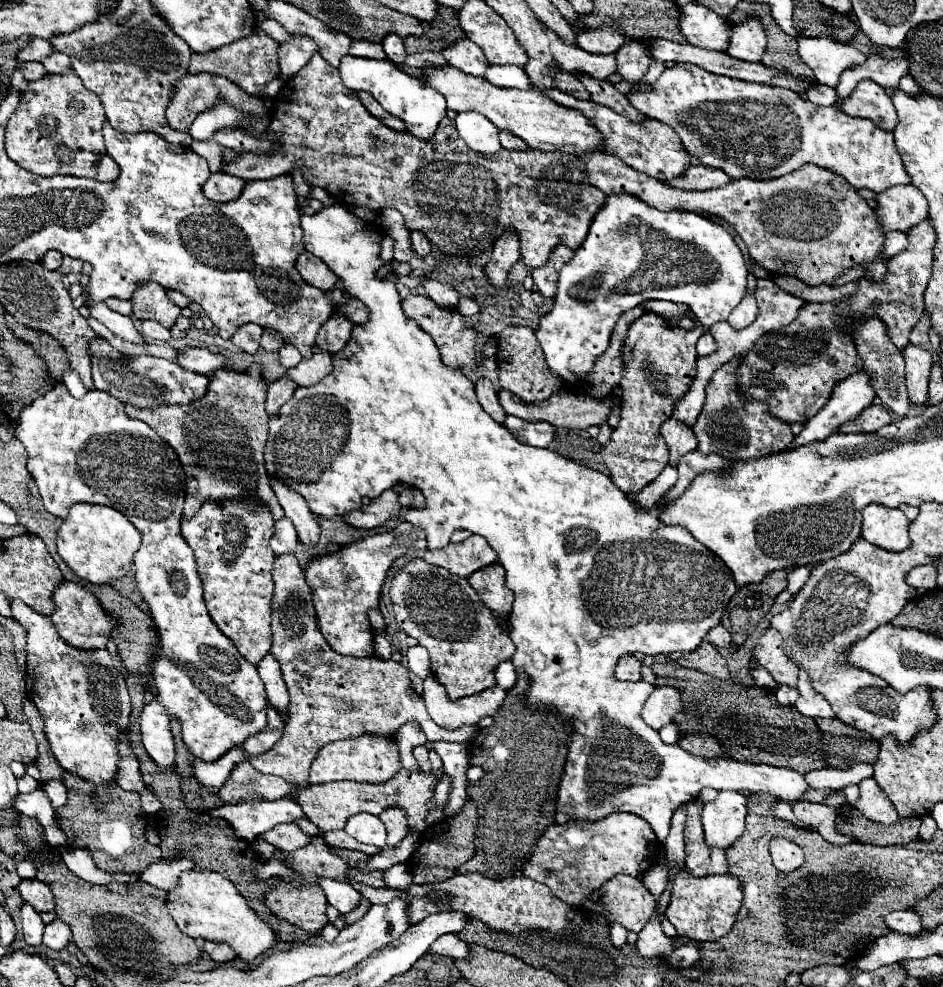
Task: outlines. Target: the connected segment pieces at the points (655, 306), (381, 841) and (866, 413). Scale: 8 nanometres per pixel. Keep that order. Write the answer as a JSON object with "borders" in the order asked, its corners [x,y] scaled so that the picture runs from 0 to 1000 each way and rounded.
{"borders":[[[[686,305],[684,307],[684,315],[703,319],[709,327],[722,329],[724,333],[733,333],[735,331],[735,325],[731,323],[729,309],[716,309],[712,305]]],[[[381,824],[368,830],[366,834],[366,844],[376,848],[383,854],[393,854],[400,858],[408,858],[410,848],[408,848],[408,836],[404,834],[402,828],[396,828],[391,824]]],[[[925,409],[924,412],[915,414],[907,427],[898,427],[890,433],[892,439],[924,439],[934,435],[936,431],[946,429],[944,416],[934,412],[934,410]]]]}

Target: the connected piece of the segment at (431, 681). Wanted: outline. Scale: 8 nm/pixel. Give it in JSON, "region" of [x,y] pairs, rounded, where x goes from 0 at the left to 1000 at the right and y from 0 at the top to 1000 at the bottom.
{"region":[[[453,684],[449,690],[449,710],[453,712],[453,720],[459,730],[474,739],[506,735],[510,726],[523,724],[533,714],[536,704],[538,700],[531,696],[521,696],[493,708],[476,708],[472,696],[459,684]]]}

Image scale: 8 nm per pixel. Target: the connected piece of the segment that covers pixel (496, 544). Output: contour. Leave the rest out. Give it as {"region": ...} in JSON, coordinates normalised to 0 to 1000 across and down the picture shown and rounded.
{"region":[[[340,212],[334,218],[321,218],[319,220],[319,230],[321,230],[321,248],[330,258],[336,258],[338,262],[343,262],[343,266],[347,266],[349,273],[353,273],[364,289],[364,295],[368,295],[372,301],[381,303],[383,307],[387,307],[389,315],[391,315],[391,323],[387,329],[376,329],[372,335],[372,343],[368,345],[368,350],[357,356],[353,360],[353,378],[349,378],[345,384],[340,384],[338,388],[330,390],[330,392],[315,392],[313,400],[296,414],[296,418],[292,422],[285,425],[285,445],[283,445],[283,453],[281,453],[281,473],[287,481],[292,481],[294,485],[298,485],[304,493],[313,495],[315,499],[319,499],[323,504],[323,508],[328,510],[330,518],[334,522],[343,522],[343,524],[355,524],[355,522],[366,522],[370,518],[376,518],[383,514],[383,504],[396,506],[402,503],[406,497],[419,493],[421,489],[438,489],[442,495],[446,495],[449,504],[451,504],[452,512],[450,515],[435,515],[429,522],[429,527],[451,536],[453,540],[453,548],[455,548],[455,556],[466,556],[476,552],[476,546],[480,542],[480,538],[485,536],[493,536],[502,542],[510,542],[516,546],[516,550],[527,558],[529,562],[529,570],[536,574],[536,585],[538,585],[538,595],[546,601],[546,611],[544,611],[544,619],[542,619],[542,639],[540,645],[546,651],[548,660],[542,666],[546,676],[555,676],[559,680],[559,684],[563,686],[563,696],[559,700],[559,712],[569,718],[569,716],[586,716],[595,728],[606,728],[608,733],[608,751],[603,755],[603,763],[601,763],[601,771],[599,771],[599,779],[597,779],[597,787],[593,793],[593,803],[591,803],[591,820],[589,820],[589,832],[591,834],[601,834],[608,830],[618,830],[618,832],[633,832],[639,830],[652,822],[667,822],[673,824],[678,828],[682,828],[690,840],[695,842],[695,846],[699,848],[699,852],[703,854],[707,844],[709,844],[709,834],[714,824],[729,812],[735,812],[743,799],[754,797],[754,799],[777,799],[777,801],[796,801],[796,803],[820,803],[824,805],[828,812],[835,814],[845,814],[849,812],[852,803],[856,801],[856,793],[852,789],[849,783],[839,781],[839,779],[826,779],[826,777],[818,777],[818,775],[799,775],[799,773],[786,773],[779,769],[769,769],[769,767],[760,767],[760,769],[748,769],[748,767],[739,767],[733,765],[729,761],[724,761],[718,753],[707,755],[701,751],[699,743],[692,741],[682,728],[680,728],[680,718],[684,714],[684,708],[691,702],[694,695],[690,693],[678,691],[660,691],[652,690],[650,682],[652,682],[652,672],[659,664],[669,664],[680,660],[682,664],[699,664],[699,662],[714,662],[714,660],[737,660],[748,643],[752,641],[752,637],[760,635],[765,631],[765,625],[769,621],[771,609],[779,603],[782,593],[777,591],[777,583],[771,576],[771,572],[767,572],[767,568],[762,564],[758,564],[748,552],[743,552],[739,546],[735,546],[724,534],[707,534],[699,528],[699,518],[701,518],[701,510],[697,510],[690,516],[676,516],[676,512],[656,497],[656,493],[639,479],[629,477],[620,471],[614,471],[606,465],[595,463],[593,459],[584,457],[584,455],[572,455],[572,453],[563,453],[557,449],[550,449],[533,431],[529,431],[527,427],[523,427],[512,412],[508,410],[506,402],[504,402],[504,392],[502,388],[487,376],[487,374],[476,374],[474,370],[468,368],[466,364],[466,356],[461,345],[457,343],[455,337],[451,337],[449,333],[444,333],[444,329],[440,325],[436,325],[434,321],[429,321],[429,317],[425,315],[425,301],[421,297],[421,291],[417,285],[410,283],[402,283],[400,281],[400,273],[406,268],[406,262],[402,260],[404,256],[404,244],[408,236],[402,228],[398,226],[389,226],[376,218],[372,218],[368,212]]]}

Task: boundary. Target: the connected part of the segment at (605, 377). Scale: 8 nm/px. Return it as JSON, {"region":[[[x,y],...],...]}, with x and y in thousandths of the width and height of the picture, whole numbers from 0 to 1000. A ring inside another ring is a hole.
{"region":[[[682,309],[661,317],[652,329],[652,335],[648,339],[648,348],[644,352],[644,356],[633,364],[631,368],[631,376],[625,384],[625,398],[629,402],[644,402],[648,400],[648,396],[654,394],[659,380],[661,380],[661,364],[659,364],[659,356],[661,356],[661,343],[665,339],[665,333],[669,329],[669,325],[673,325],[678,319],[682,319]]]}

